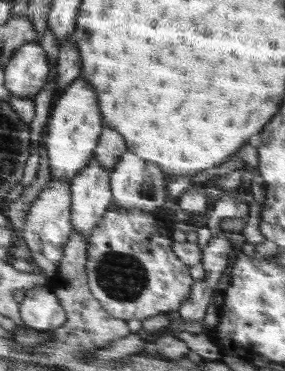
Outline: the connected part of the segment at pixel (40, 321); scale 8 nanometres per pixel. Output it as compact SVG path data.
M50 285L35 286L26 290L26 297L19 303L22 322L38 331L58 329L67 322L67 313L59 302L59 297L50 292Z

